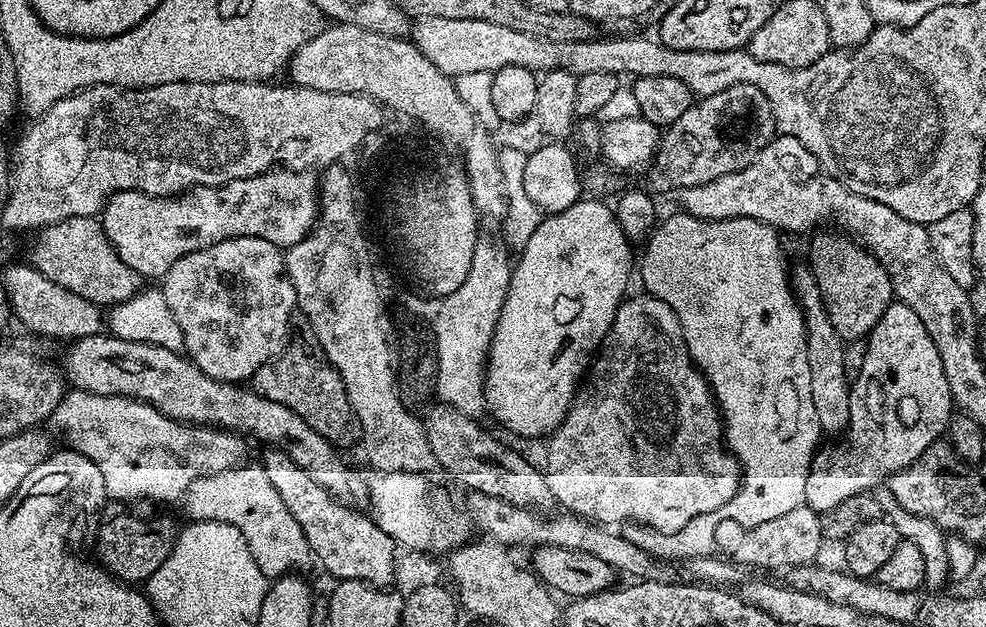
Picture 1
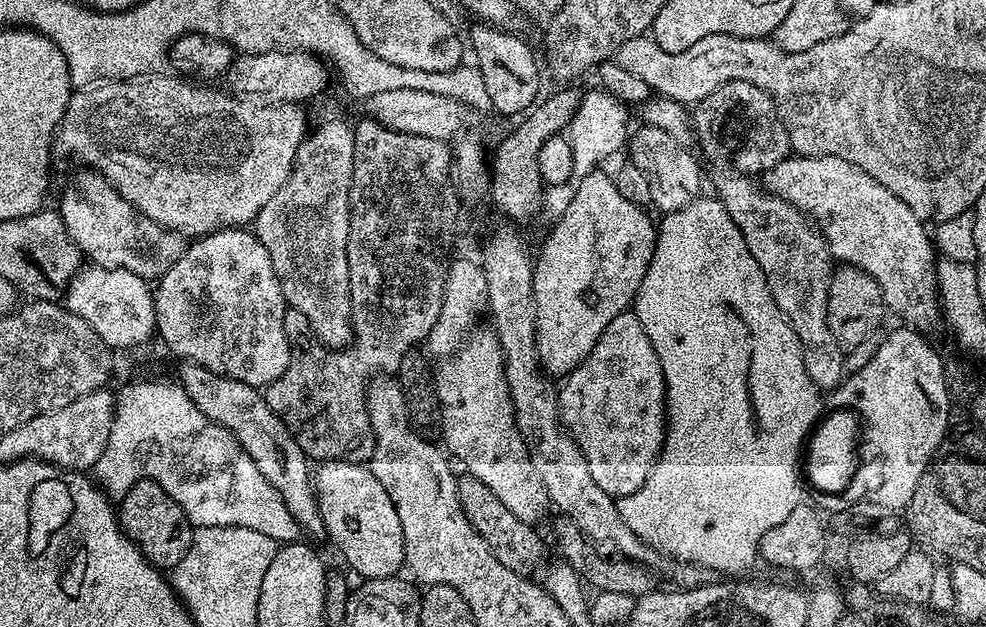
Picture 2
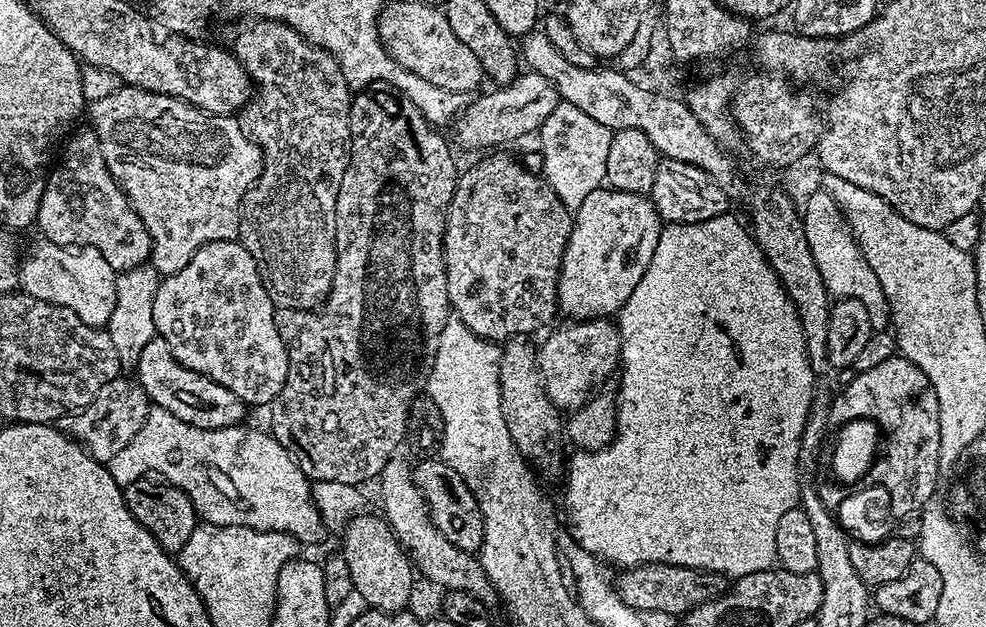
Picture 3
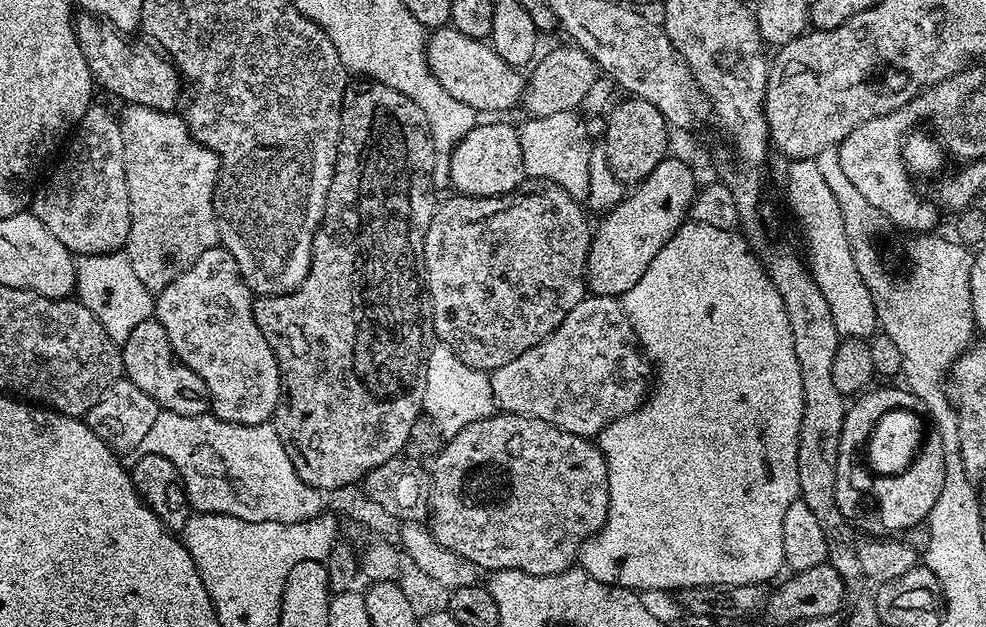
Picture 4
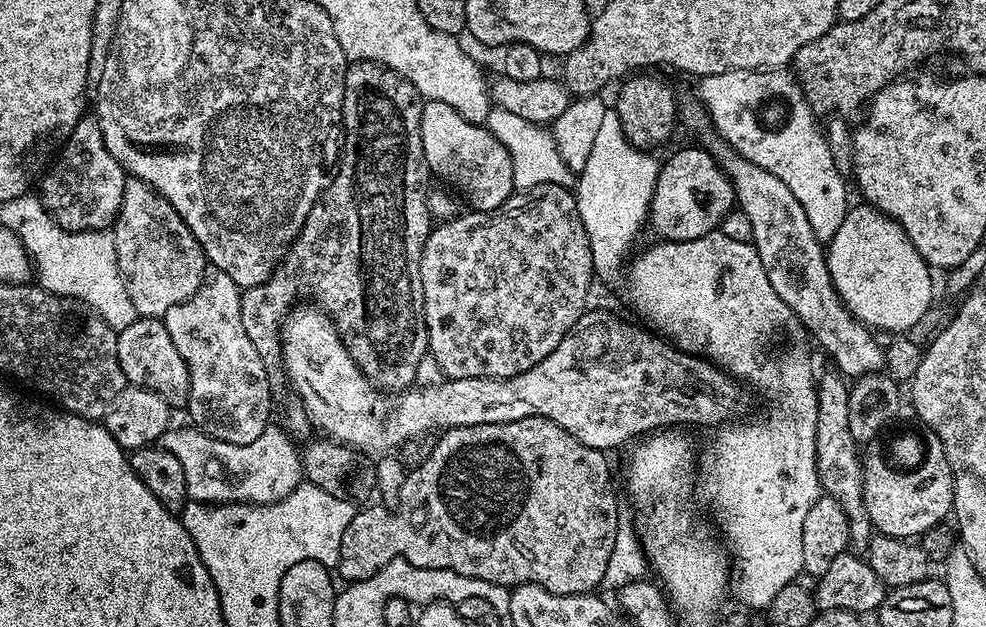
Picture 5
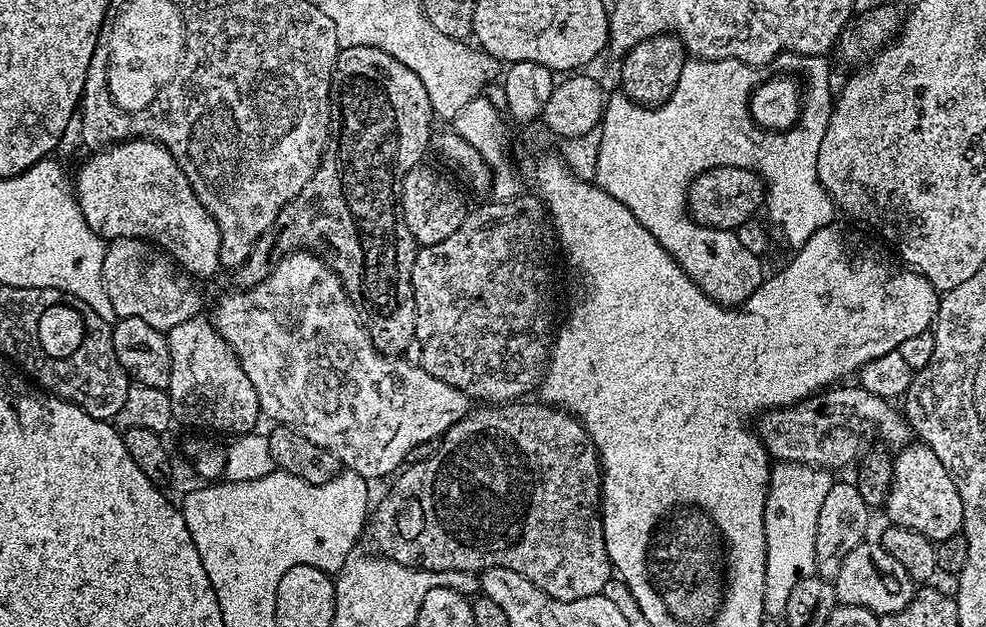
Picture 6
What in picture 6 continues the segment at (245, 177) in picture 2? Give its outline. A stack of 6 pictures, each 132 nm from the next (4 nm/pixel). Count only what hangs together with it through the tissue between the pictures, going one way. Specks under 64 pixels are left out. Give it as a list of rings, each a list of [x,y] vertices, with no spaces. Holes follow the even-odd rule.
[[[113,240],[104,249],[102,258],[102,282],[106,286],[106,295],[114,305],[117,317],[142,318],[159,332],[167,333],[174,326],[190,318],[201,315],[200,292],[196,289],[197,281],[189,276],[171,256],[161,252],[147,240]]]

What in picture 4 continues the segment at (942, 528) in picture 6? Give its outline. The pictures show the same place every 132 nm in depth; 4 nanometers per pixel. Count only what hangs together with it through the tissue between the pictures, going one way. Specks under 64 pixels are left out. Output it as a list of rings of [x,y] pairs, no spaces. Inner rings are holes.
[[[869,387],[867,390],[859,393],[847,405],[844,414],[842,434],[840,435],[838,444],[838,462],[836,463],[836,501],[840,508],[844,504],[849,504],[853,510],[859,509],[864,496],[868,496],[872,492],[874,476],[869,471],[866,463],[866,453],[868,451],[868,439],[871,438],[876,423],[887,411],[894,411],[896,408],[915,409],[918,404],[916,397],[912,395],[907,387],[876,387]],[[932,430],[925,435],[920,451],[904,472],[892,476],[881,476],[876,480],[876,508],[880,511],[880,524],[885,533],[904,534],[915,524],[923,525],[928,519],[938,494],[942,494],[942,482],[946,482],[946,458],[942,450],[942,438]]]

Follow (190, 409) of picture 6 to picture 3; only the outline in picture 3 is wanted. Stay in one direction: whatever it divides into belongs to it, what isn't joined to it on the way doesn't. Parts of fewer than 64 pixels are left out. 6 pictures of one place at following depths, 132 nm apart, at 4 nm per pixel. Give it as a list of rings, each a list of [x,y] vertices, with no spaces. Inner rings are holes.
[[[239,239],[219,240],[203,244],[178,270],[178,274],[165,276],[154,294],[154,326],[156,335],[170,346],[174,358],[182,366],[226,386],[244,403],[271,405],[282,390],[288,373],[286,346],[274,326],[276,308],[260,276],[261,267]]]

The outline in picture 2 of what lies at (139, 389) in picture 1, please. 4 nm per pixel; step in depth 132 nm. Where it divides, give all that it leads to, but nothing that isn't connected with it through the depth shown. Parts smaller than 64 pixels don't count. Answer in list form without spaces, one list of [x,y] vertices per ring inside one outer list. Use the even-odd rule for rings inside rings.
[[[341,460],[323,461],[314,472],[313,492],[316,493],[316,509],[320,511],[320,517],[324,523],[324,530],[327,539],[332,539],[332,544],[338,551],[344,555],[344,560],[360,575],[364,580],[377,580],[378,578],[386,578],[387,576],[396,576],[399,568],[405,567],[404,563],[404,539],[402,538],[402,522],[398,522],[398,510],[394,510],[394,502],[390,499],[390,494],[382,487],[382,482],[378,481],[371,470],[364,464],[346,463]]]

